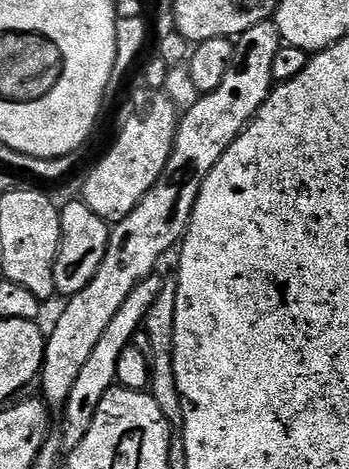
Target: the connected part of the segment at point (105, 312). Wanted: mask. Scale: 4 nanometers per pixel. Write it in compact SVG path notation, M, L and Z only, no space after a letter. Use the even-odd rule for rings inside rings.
M276 21L260 22L255 24L255 28L247 28L247 32L243 32L241 37L236 39L233 63L231 68L227 68L227 76L223 76L223 84L219 84L219 88L215 88L215 92L200 95L196 99L198 102L186 114L184 111L180 115L173 151L167 160L167 168L163 168L161 179L151 188L151 192L147 192L147 196L143 196L141 203L122 222L116 223L110 229L107 252L103 256L103 264L99 268L99 272L91 280L91 284L87 284L87 288L83 288L83 292L72 295L66 301L69 303L62 308L61 315L58 316L57 323L53 326L53 331L51 329L48 331L45 339L45 359L41 365L39 383L41 382L42 390L40 393L50 407L64 407L71 396L71 388L75 388L75 380L79 377L79 371L82 370L83 364L87 364L87 360L91 360L91 352L95 352L95 344L99 344L99 336L103 336L103 332L107 332L107 324L111 324L111 320L115 320L115 312L119 312L119 308L123 308L127 296L131 296L135 287L156 271L153 269L160 264L161 257L173 245L174 249L184 239L203 180L207 180L211 168L215 168L215 164L219 164L223 152L227 152L227 148L231 148L234 140L245 131L246 126L259 112L259 108L263 108L263 104L269 98L275 85L272 65L275 64L275 54L279 52L282 45L281 33Z

